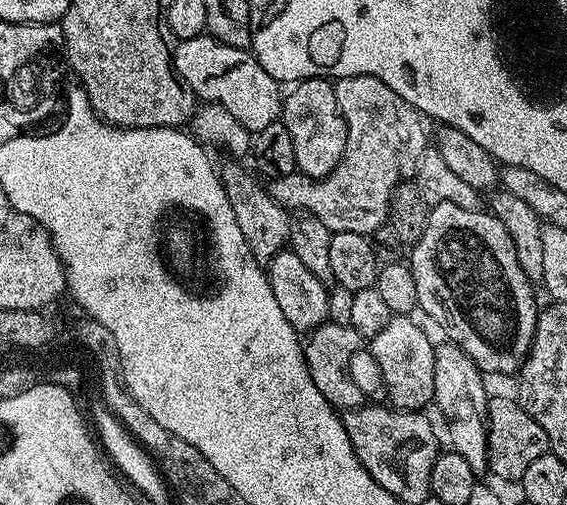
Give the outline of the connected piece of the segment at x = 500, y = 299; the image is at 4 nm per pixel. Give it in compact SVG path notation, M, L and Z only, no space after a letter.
M450 203L431 207L425 230L411 247L410 253L419 309L424 309L452 337L449 339L468 354L479 371L488 376L515 375L528 359L532 337L536 335L538 305L532 295L533 283L528 281L519 267L514 244L495 215L483 209L470 211Z

